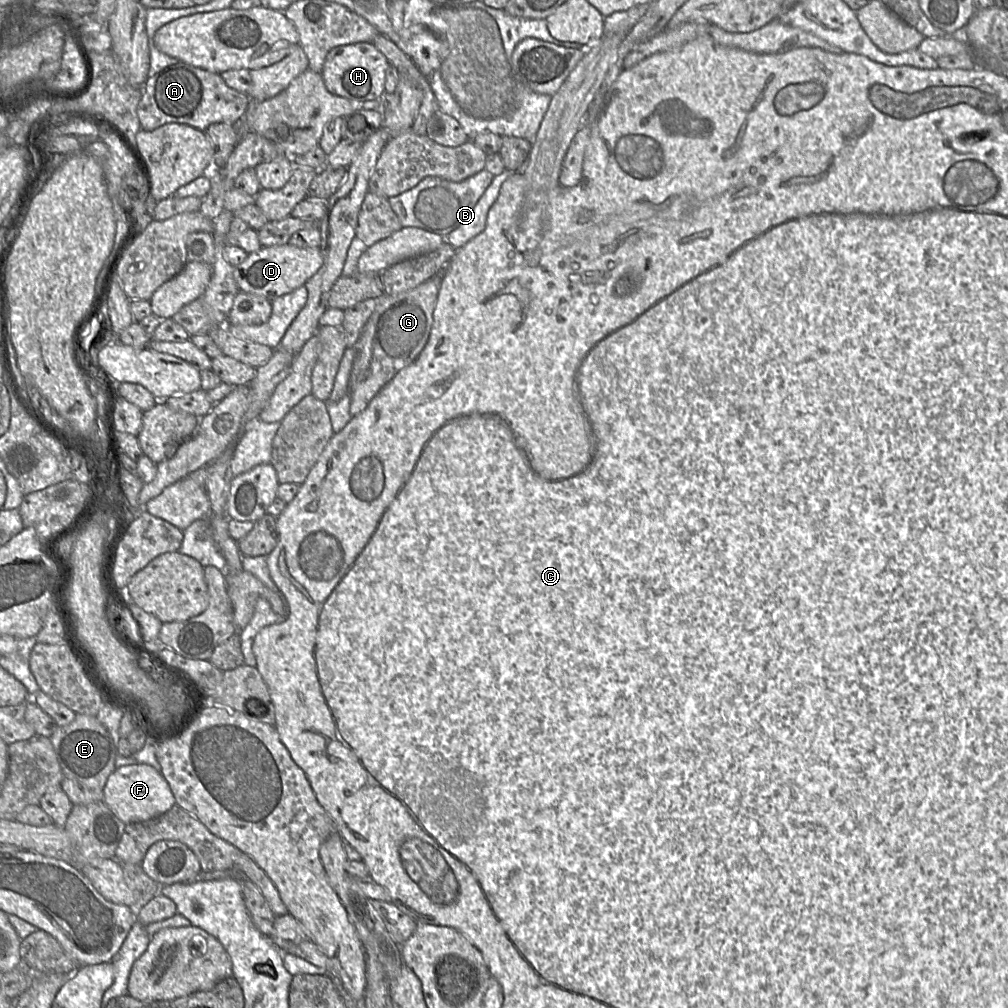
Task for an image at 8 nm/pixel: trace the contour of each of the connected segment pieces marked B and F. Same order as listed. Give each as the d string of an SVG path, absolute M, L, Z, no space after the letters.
M483 169L461 182L429 176L412 189L388 198L388 201L402 227L417 227L438 234L456 250L483 232L488 211L497 199L502 183L514 173L504 169L499 175L493 176Z
M147 764L116 768L105 784L103 802L125 824L145 822L157 818L176 804L170 786L162 773Z

